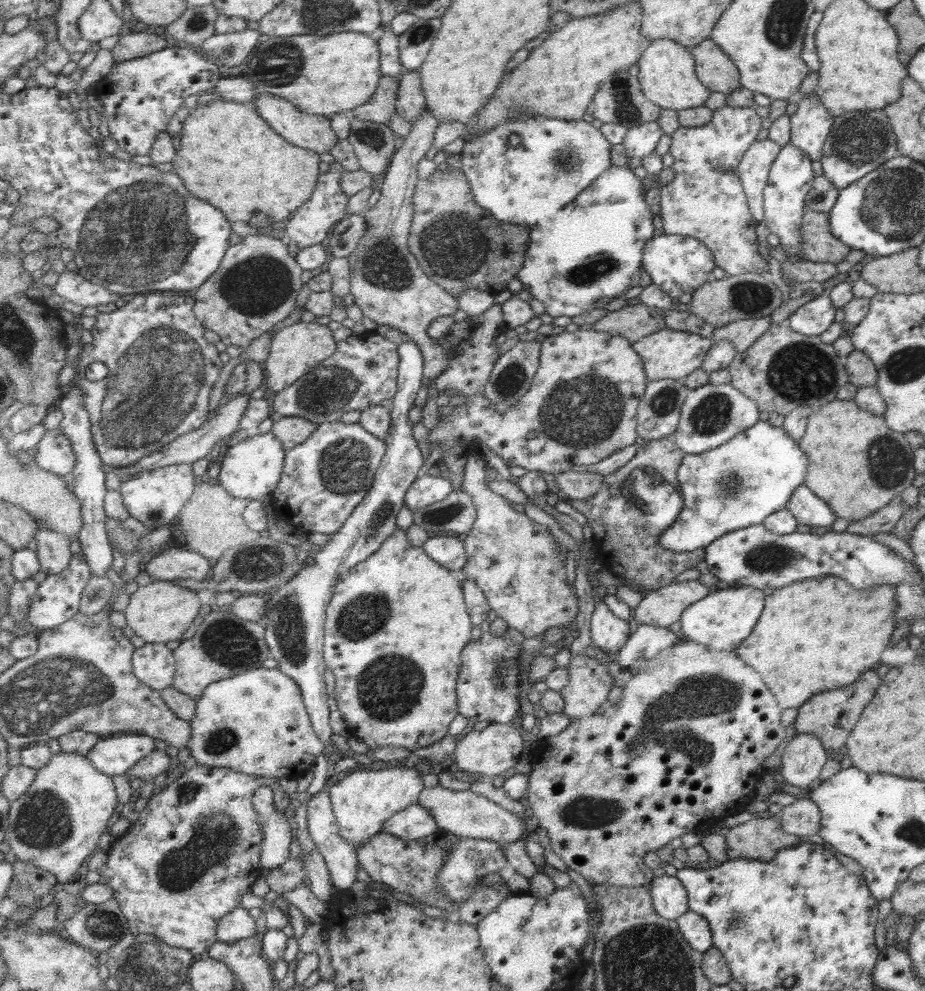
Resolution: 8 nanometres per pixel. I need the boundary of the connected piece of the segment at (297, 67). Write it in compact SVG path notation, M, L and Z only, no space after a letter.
M341 32L328 35L296 35L270 37L260 43L255 51L252 72L258 72L250 80L259 92L270 93L297 105L302 112L320 114L332 118L338 113L353 113L363 104L368 104L377 94L384 72L382 70L381 43L362 32Z

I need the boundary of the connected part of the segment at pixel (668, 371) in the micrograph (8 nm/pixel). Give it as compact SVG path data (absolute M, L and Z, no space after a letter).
M668 327L647 336L640 342L633 343L633 345L644 357L645 367L651 381L665 378L682 381L702 367L705 362L705 356L712 350L713 343L709 337L700 336L698 333L684 332Z

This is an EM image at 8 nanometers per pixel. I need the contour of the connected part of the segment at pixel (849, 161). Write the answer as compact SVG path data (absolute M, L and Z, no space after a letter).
M858 110L846 112L834 119L834 128L824 144L820 162L824 177L830 179L838 190L847 188L866 174L878 169L892 158L899 157L897 137L890 127L888 115L883 110Z

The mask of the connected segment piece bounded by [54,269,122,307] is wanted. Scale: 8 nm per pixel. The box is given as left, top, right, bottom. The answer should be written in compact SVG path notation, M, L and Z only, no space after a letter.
M78 269L61 274L54 292L64 299L72 301L83 307L97 307L100 304L118 302L122 295L110 291L104 285L98 285L82 275Z

